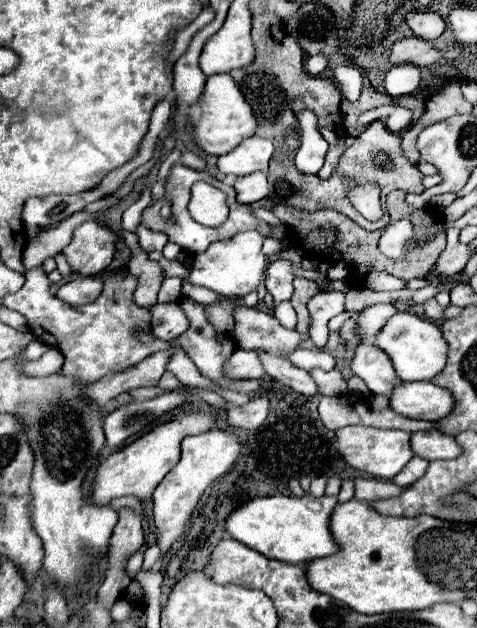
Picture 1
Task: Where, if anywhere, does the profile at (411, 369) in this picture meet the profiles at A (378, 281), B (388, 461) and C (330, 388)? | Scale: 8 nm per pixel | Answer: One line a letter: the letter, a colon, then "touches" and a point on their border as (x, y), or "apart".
A: apart
B: apart
C: apart

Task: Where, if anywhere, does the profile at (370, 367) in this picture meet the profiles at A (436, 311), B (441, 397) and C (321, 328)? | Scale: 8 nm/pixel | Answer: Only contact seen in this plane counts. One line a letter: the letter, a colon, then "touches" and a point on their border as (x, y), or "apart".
A: apart
B: touches (394, 388)
C: apart

